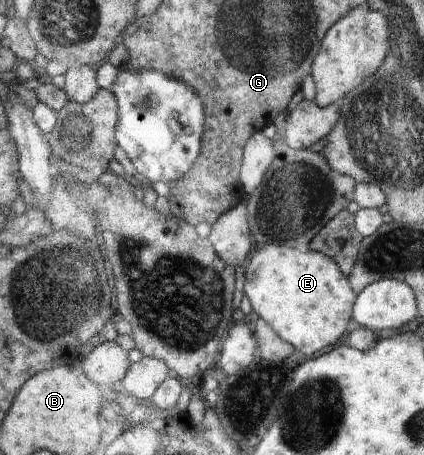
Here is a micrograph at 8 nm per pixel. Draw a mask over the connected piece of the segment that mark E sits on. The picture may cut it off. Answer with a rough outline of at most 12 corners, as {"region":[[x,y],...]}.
{"region":[[267,244],[253,311],[303,355],[337,343],[355,293],[338,262]]}

